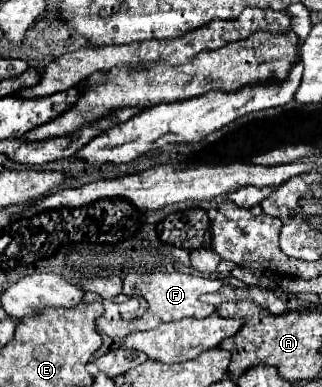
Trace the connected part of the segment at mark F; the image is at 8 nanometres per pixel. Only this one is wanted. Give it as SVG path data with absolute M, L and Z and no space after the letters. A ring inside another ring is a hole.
M163 272L127 274L123 278L123 294L125 296L141 296L141 298L145 298L147 300L145 314L141 318L135 318L135 320L123 320L123 318L113 318L115 314L105 312L105 316L99 318L99 322L97 322L97 332L107 334L109 338L125 338L131 332L151 330L151 328L155 328L155 326L159 326L163 322L173 322L173 320L181 320L181 318L187 318L187 316L205 318L215 308L211 304L199 302L199 296L219 290L219 286L223 286L223 282L219 278L205 278L205 276L183 274L183 272L171 272L171 274L163 274Z

